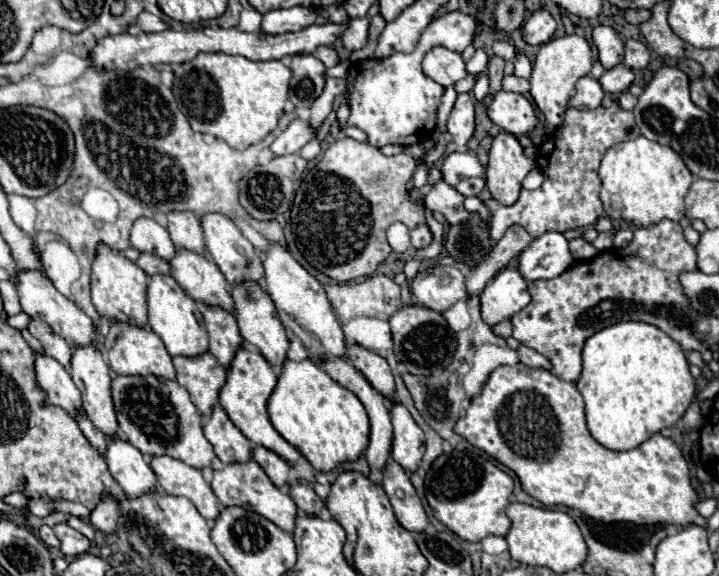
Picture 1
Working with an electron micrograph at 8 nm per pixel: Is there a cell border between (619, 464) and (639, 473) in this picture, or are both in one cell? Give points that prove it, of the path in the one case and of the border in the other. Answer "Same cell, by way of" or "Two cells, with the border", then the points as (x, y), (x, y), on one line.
Same cell, by way of (630, 467), (636, 473)

